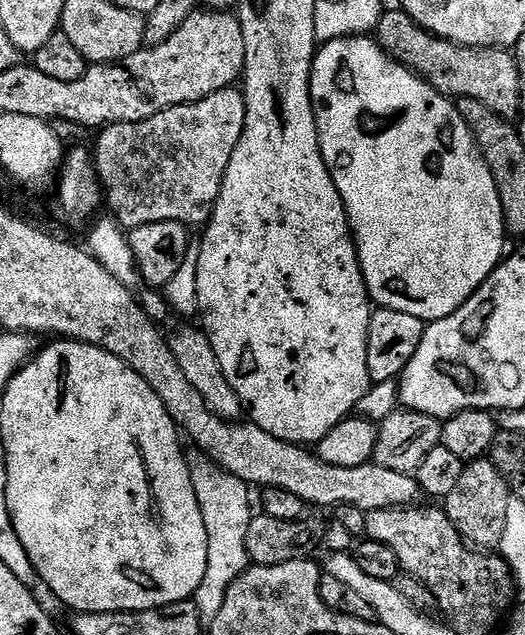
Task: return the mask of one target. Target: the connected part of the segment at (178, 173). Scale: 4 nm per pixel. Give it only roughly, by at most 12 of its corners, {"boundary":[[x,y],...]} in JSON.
{"boundary":[[232,87],[100,128],[125,229],[208,223],[245,121]]}

